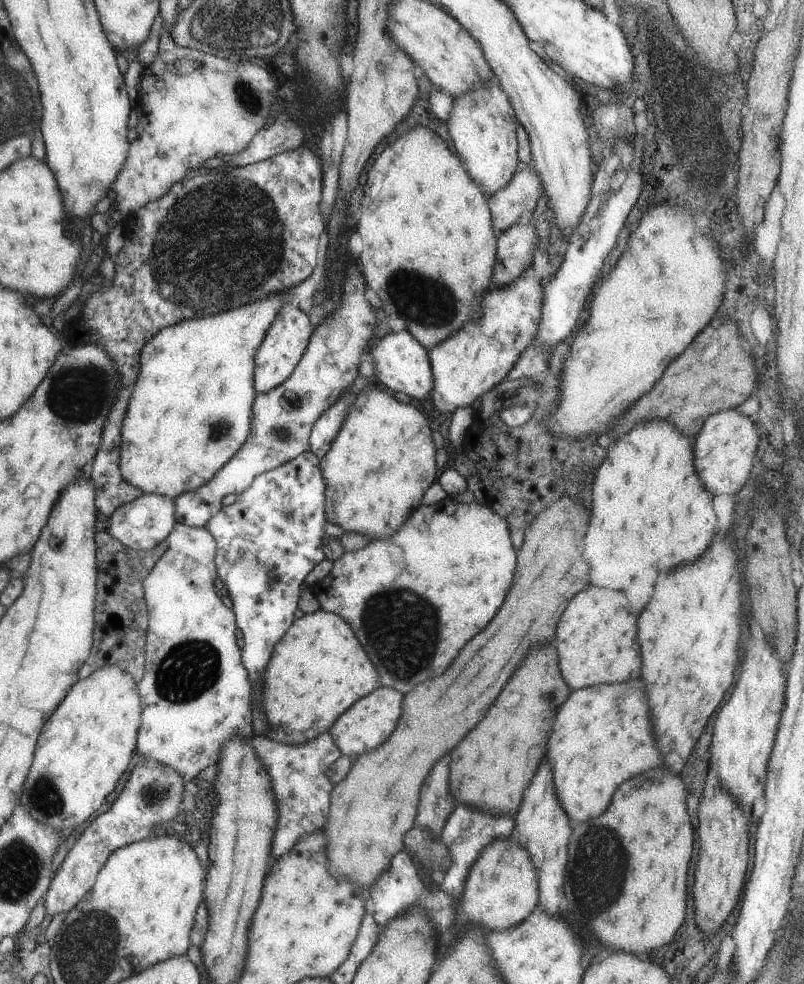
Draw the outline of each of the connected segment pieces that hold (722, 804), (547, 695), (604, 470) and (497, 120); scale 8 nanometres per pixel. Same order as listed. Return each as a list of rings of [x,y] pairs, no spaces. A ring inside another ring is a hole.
[[[718,786],[714,789],[713,798],[711,800],[703,800],[701,798],[701,802],[699,802],[699,828],[697,828],[697,840],[699,840],[699,860],[697,860],[697,868],[695,868],[695,884],[693,884],[693,902],[695,902],[695,924],[701,928],[701,932],[703,934],[710,935],[709,938],[711,938],[711,934],[713,932],[717,932],[719,930],[719,935],[721,933],[721,924],[727,920],[727,916],[731,914],[731,910],[735,908],[735,903],[737,900],[739,900],[739,894],[741,894],[741,889],[743,889],[743,882],[745,882],[745,865],[747,864],[747,833],[750,831],[750,820],[747,814],[741,810],[740,806],[734,802],[734,800],[729,796],[728,792],[722,791],[718,788]]]
[[[533,648],[507,680],[485,718],[451,750],[449,794],[453,802],[475,806],[485,812],[513,814],[521,802],[525,784],[529,784],[529,778],[545,754],[553,716],[567,694],[569,688],[559,674],[555,648]]]
[[[659,420],[638,424],[609,446],[605,460],[594,472],[591,518],[583,538],[583,556],[589,562],[589,582],[615,590],[621,588],[633,612],[641,612],[649,602],[659,572],[695,560],[717,532],[711,496],[692,461],[693,443],[694,437],[680,434],[668,422]]]
[[[487,81],[479,88],[451,99],[451,110],[446,120],[452,140],[451,150],[466,168],[471,180],[491,196],[507,186],[517,166],[516,126],[519,125],[507,95],[499,82]]]

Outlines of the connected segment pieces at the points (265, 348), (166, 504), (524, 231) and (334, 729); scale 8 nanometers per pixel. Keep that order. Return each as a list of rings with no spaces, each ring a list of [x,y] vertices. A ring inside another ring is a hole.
[[[289,302],[277,311],[254,356],[253,388],[257,393],[267,392],[281,384],[293,372],[308,343],[312,328],[307,315]]]
[[[142,493],[141,496],[120,504],[109,517],[107,532],[121,544],[134,551],[150,549],[171,532],[174,519],[174,502],[166,496]]]
[[[527,217],[513,223],[504,230],[496,240],[496,259],[490,274],[491,286],[494,289],[509,284],[525,267],[532,264],[533,251],[537,249],[535,228]]]
[[[379,686],[365,696],[353,701],[329,727],[327,733],[342,755],[359,756],[377,748],[397,724],[397,716],[401,714],[401,694],[397,690]]]

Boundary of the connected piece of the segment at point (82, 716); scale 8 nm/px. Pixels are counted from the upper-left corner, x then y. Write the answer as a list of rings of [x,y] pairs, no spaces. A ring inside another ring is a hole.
[[[105,665],[69,688],[65,700],[41,730],[33,772],[25,780],[21,805],[39,823],[66,834],[104,802],[135,751],[141,703],[137,683],[117,665]]]

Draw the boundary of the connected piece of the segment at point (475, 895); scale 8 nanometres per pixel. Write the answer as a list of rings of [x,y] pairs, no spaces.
[[[499,837],[489,841],[470,866],[463,882],[461,910],[465,912],[468,922],[477,924],[486,931],[500,931],[520,923],[538,904],[538,876],[530,854],[515,840],[515,837]]]

